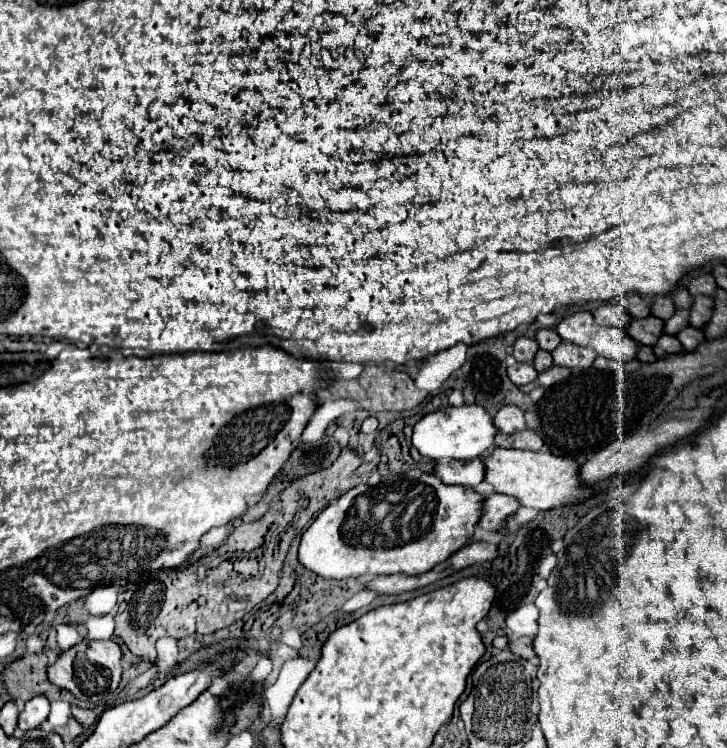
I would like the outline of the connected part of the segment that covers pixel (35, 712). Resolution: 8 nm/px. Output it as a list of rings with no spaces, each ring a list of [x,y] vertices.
[[[35,696],[21,710],[19,720],[17,720],[17,728],[21,732],[35,730],[47,720],[47,714],[49,714],[49,700],[45,696]]]

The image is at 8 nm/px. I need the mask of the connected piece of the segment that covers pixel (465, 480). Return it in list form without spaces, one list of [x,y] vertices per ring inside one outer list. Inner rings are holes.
[[[439,460],[435,468],[435,476],[443,480],[443,484],[461,484],[461,486],[477,486],[483,482],[485,468],[483,460]]]

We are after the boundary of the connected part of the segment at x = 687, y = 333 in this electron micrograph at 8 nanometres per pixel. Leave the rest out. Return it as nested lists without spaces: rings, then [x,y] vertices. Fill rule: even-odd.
[[[687,326],[685,330],[681,330],[681,332],[677,334],[677,338],[679,338],[679,342],[683,344],[683,348],[685,348],[687,352],[693,352],[693,350],[705,340],[705,334],[703,334],[701,330],[693,328],[693,326]]]

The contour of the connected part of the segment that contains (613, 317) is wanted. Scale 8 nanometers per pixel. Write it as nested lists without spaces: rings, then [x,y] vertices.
[[[605,304],[593,312],[595,322],[599,326],[613,326],[613,328],[627,328],[631,324],[631,316],[619,304]]]

